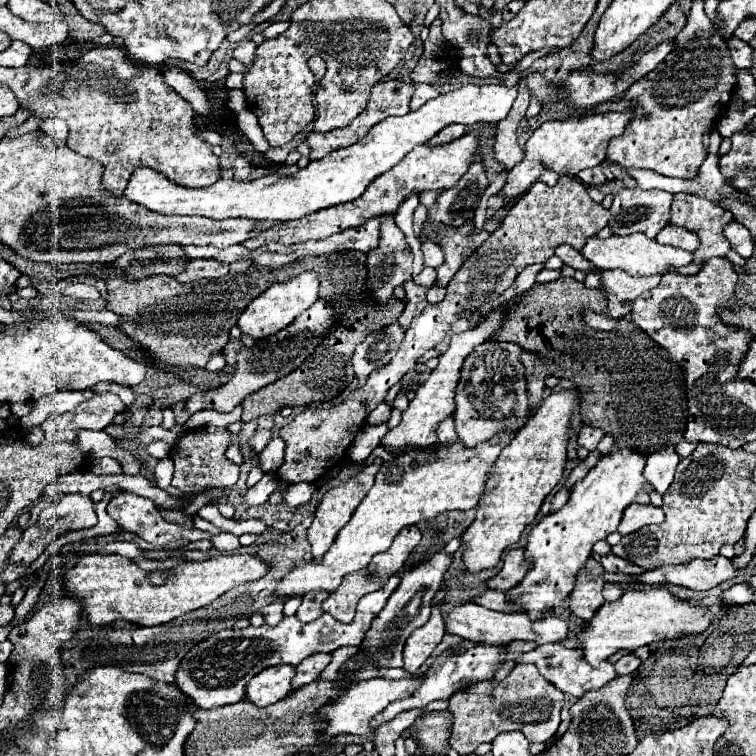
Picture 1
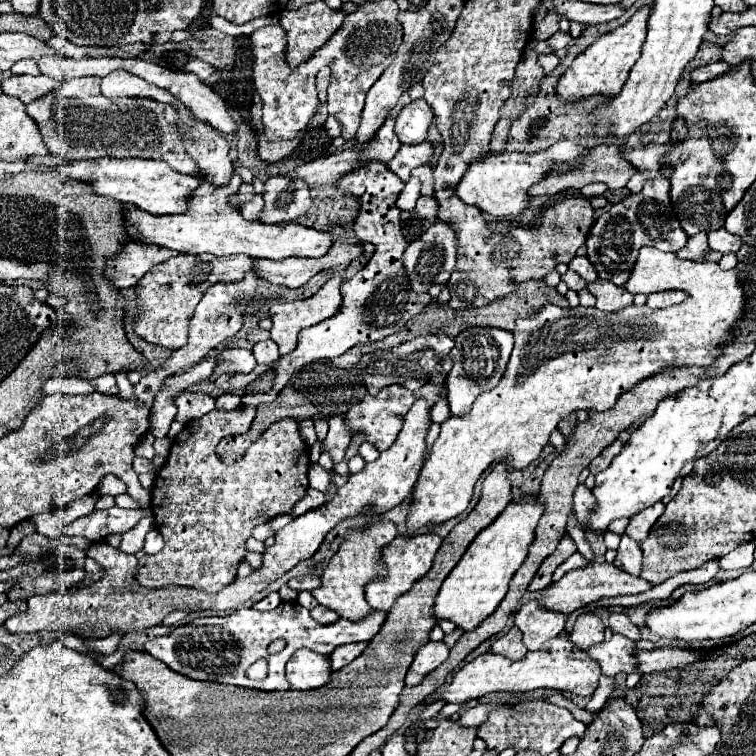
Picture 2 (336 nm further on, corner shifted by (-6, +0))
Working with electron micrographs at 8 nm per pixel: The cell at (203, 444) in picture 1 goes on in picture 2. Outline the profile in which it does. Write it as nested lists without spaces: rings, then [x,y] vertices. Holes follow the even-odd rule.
[[[239,406],[237,410],[211,410],[199,420],[187,422],[183,432],[177,436],[171,446],[167,464],[155,474],[153,502],[151,510],[155,514],[157,530],[161,532],[165,546],[161,552],[147,556],[145,564],[137,570],[137,582],[145,588],[163,588],[163,586],[193,586],[203,592],[217,592],[229,582],[233,582],[237,572],[237,562],[245,558],[245,540],[251,536],[251,528],[263,524],[279,514],[291,512],[293,504],[305,496],[307,468],[309,468],[309,448],[299,438],[297,422],[293,418],[283,418],[281,422],[271,424],[259,440],[249,446],[245,456],[233,464],[223,464],[215,454],[217,444],[227,434],[243,434],[249,430],[255,416],[255,406]]]

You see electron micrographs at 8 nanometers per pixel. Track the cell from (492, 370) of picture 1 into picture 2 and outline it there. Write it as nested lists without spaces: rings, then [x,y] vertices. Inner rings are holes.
[[[469,328],[455,338],[455,348],[451,350],[453,368],[447,374],[447,390],[449,390],[447,400],[453,416],[469,414],[475,398],[501,382],[507,362],[511,358],[511,350],[513,350],[513,334],[499,328]]]

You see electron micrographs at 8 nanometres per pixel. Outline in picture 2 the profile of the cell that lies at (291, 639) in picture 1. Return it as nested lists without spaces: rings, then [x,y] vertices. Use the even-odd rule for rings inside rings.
[[[281,602],[271,612],[257,612],[253,608],[241,608],[231,616],[211,616],[211,618],[195,618],[193,622],[175,628],[167,636],[159,636],[145,644],[145,652],[153,658],[167,664],[171,670],[205,682],[233,684],[241,688],[257,688],[257,690],[275,690],[275,684],[285,684],[285,664],[291,654],[299,648],[311,648],[317,654],[329,655],[333,648],[349,642],[369,642],[385,622],[387,612],[373,610],[365,618],[351,622],[347,618],[339,618],[333,624],[319,624],[311,618],[309,610],[297,602]],[[273,640],[285,640],[285,650],[277,654],[269,654],[267,646]],[[259,658],[267,658],[269,672],[263,680],[249,680],[247,668],[255,664]]]

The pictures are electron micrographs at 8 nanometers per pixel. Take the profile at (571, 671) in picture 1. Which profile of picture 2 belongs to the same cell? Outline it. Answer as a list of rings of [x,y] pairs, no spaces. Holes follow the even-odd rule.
[[[553,638],[547,642],[543,650],[525,654],[523,660],[511,662],[505,656],[497,654],[481,654],[473,662],[465,664],[451,682],[445,682],[437,692],[429,694],[429,700],[445,702],[445,704],[463,704],[473,698],[481,698],[489,692],[527,692],[537,688],[553,688],[559,692],[571,692],[579,696],[591,696],[597,688],[601,676],[601,668],[569,638]]]

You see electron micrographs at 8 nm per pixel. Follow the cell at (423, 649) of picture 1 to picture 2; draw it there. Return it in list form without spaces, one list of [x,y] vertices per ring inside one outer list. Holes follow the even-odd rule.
[[[427,642],[425,646],[421,646],[419,652],[415,654],[413,664],[409,666],[405,686],[415,686],[417,682],[421,682],[423,676],[435,670],[441,662],[445,662],[447,656],[449,656],[449,648],[445,646],[445,642]]]

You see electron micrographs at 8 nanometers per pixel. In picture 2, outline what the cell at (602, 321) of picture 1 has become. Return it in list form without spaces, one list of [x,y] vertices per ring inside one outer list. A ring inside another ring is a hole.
[[[643,246],[643,248],[639,250],[639,258],[637,258],[637,262],[635,262],[635,266],[633,266],[633,270],[631,270],[631,274],[629,274],[629,280],[625,282],[625,288],[627,288],[629,292],[633,292],[633,294],[653,294],[653,292],[659,292],[659,290],[671,290],[671,288],[675,288],[675,290],[687,290],[687,298],[685,298],[685,302],[681,302],[681,304],[677,304],[677,306],[669,306],[669,308],[661,308],[661,310],[651,310],[651,308],[645,308],[645,306],[643,306],[643,308],[641,308],[641,306],[629,306],[629,308],[625,308],[623,312],[615,312],[615,314],[601,312],[601,310],[597,310],[595,306],[593,306],[593,308],[585,308],[585,306],[559,308],[559,306],[547,304],[547,306],[545,306],[543,310],[539,310],[535,316],[531,316],[531,318],[519,318],[519,320],[517,320],[517,328],[513,330],[515,348],[513,348],[511,360],[509,360],[509,364],[507,364],[507,370],[505,370],[503,380],[499,382],[499,386],[493,388],[491,392],[481,394],[481,396],[475,400],[473,410],[471,410],[469,414],[465,414],[465,416],[461,416],[461,418],[451,416],[447,422],[441,424],[441,434],[439,434],[439,438],[435,440],[435,444],[433,444],[433,448],[431,448],[431,452],[429,452],[429,458],[427,458],[425,464],[423,464],[423,476],[419,476],[419,480],[417,480],[417,484],[415,484],[415,494],[413,494],[413,500],[411,500],[411,504],[409,504],[409,512],[407,512],[407,534],[413,534],[415,530],[419,530],[419,528],[423,528],[423,526],[429,526],[429,522],[431,522],[431,524],[441,524],[441,522],[445,522],[445,520],[449,520],[449,518],[459,516],[459,514],[469,506],[469,500],[471,500],[475,482],[479,480],[479,476],[481,476],[493,462],[505,462],[505,464],[507,464],[509,468],[513,468],[513,470],[523,470],[527,464],[531,464],[535,458],[539,458],[541,450],[543,450],[543,448],[547,446],[547,442],[549,442],[551,432],[557,428],[559,420],[561,420],[563,416],[567,416],[569,412],[573,412],[573,410],[589,410],[589,408],[607,410],[607,408],[611,408],[611,406],[615,404],[615,400],[617,400],[619,394],[623,394],[625,390],[633,388],[641,378],[647,378],[649,374],[655,374],[655,370],[661,370],[661,368],[665,368],[665,366],[671,366],[671,364],[673,364],[673,366],[709,366],[709,364],[713,364],[715,358],[719,356],[717,346],[723,344],[723,342],[729,338],[729,330],[735,326],[735,322],[741,318],[741,312],[743,312],[743,298],[745,298],[745,296],[743,296],[743,290],[739,288],[739,276],[737,276],[735,270],[721,270],[719,264],[715,264],[715,262],[681,260],[681,258],[677,258],[673,252],[661,252],[661,250],[653,248],[653,246]],[[641,254],[663,254],[663,258],[649,258],[649,260],[663,260],[663,262],[651,262],[649,266],[647,266],[647,264],[641,266]],[[585,314],[591,316],[591,322],[587,322],[587,324],[589,324],[589,326],[587,326],[587,334],[585,334]],[[649,332],[653,334],[653,342],[621,342],[621,338],[647,338]]]

